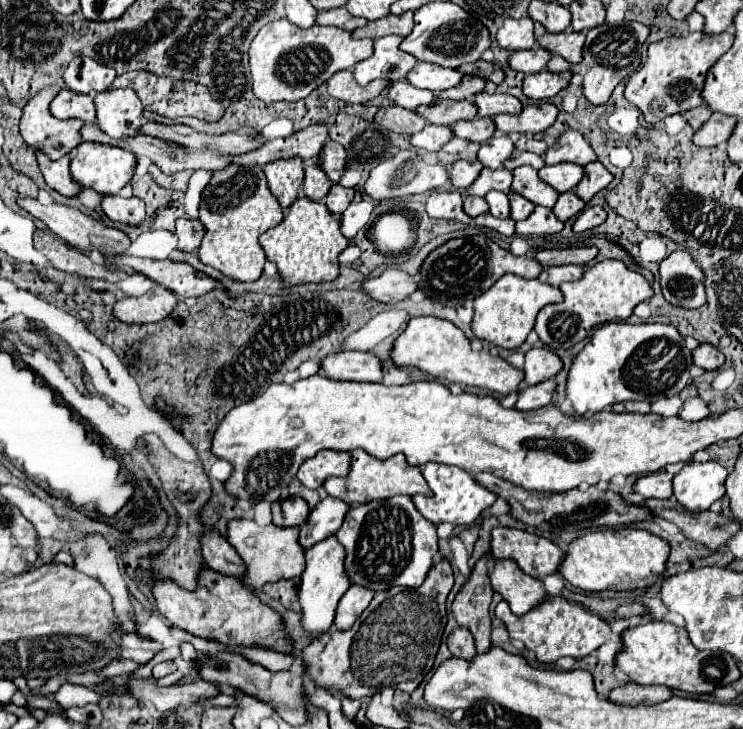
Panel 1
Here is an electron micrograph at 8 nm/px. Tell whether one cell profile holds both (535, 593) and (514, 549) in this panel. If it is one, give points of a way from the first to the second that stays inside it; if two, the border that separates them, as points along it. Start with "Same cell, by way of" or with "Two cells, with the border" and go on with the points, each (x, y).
Two cells, with the border (495, 562), (510, 559), (521, 568), (521, 571), (523, 573), (526, 573), (527, 575), (534, 577), (535, 579), (541, 580)

